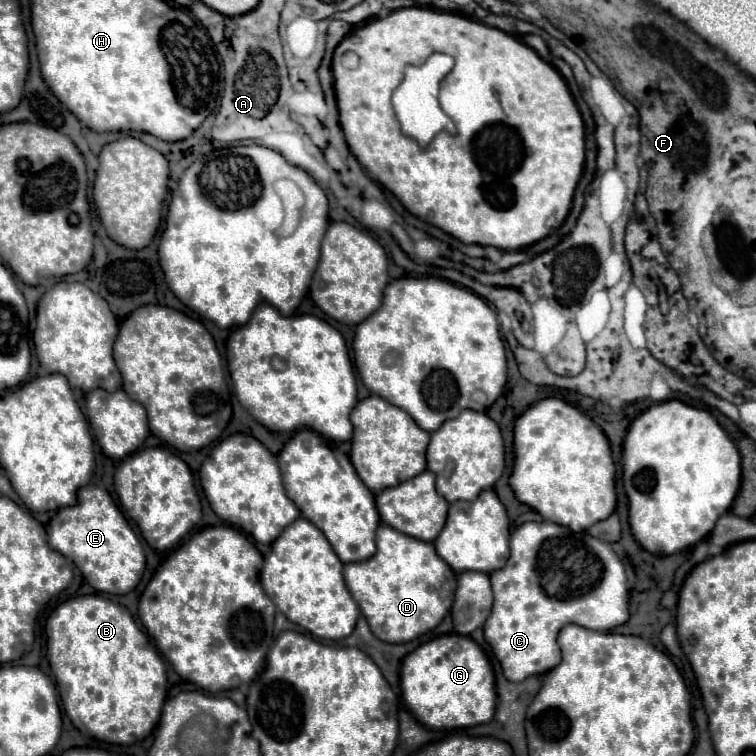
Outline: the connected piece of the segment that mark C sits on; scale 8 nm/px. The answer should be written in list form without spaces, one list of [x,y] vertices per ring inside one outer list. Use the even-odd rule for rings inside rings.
[[[528,521],[514,529],[510,537],[510,557],[500,571],[490,573],[494,607],[484,623],[484,639],[492,647],[508,681],[524,681],[530,675],[542,675],[560,663],[556,637],[568,623],[592,631],[608,631],[628,621],[628,587],[624,565],[614,549],[590,535],[578,535],[562,525],[548,521]]]

